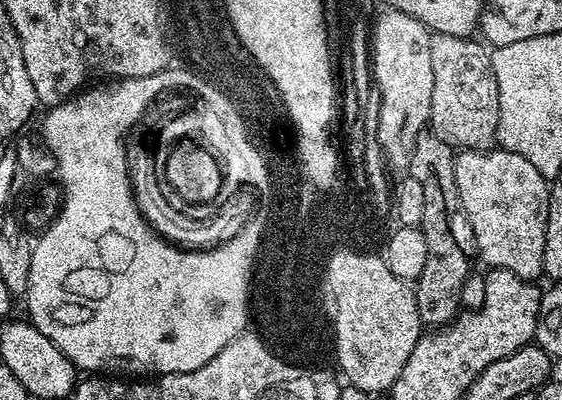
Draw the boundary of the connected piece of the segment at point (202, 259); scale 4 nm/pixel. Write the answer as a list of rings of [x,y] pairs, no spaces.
[[[175,66],[169,67],[167,71],[159,72],[153,76],[129,76],[127,78],[116,78],[111,82],[100,82],[95,86],[85,87],[76,93],[75,96],[69,96],[61,104],[51,105],[44,116],[44,136],[43,143],[51,149],[56,148],[56,156],[60,156],[60,168],[64,168],[64,184],[68,184],[68,208],[64,208],[64,216],[60,216],[60,224],[44,236],[44,244],[40,248],[32,248],[32,257],[30,258],[30,282],[26,299],[28,299],[27,319],[70,362],[75,364],[77,369],[83,370],[88,374],[115,374],[120,378],[155,378],[158,376],[169,376],[170,374],[186,374],[190,370],[198,370],[198,366],[206,366],[214,354],[222,351],[226,345],[236,336],[245,331],[244,328],[250,319],[250,300],[244,296],[244,280],[248,280],[248,260],[252,260],[252,248],[256,248],[256,240],[252,234],[252,229],[247,227],[238,230],[234,238],[230,238],[232,244],[225,242],[228,248],[223,244],[217,244],[214,248],[203,250],[189,250],[183,246],[177,246],[173,252],[170,252],[170,242],[166,245],[166,250],[162,258],[156,256],[156,246],[158,246],[158,233],[151,224],[147,226],[138,226],[132,228],[134,224],[144,220],[132,220],[132,208],[136,204],[136,197],[133,191],[133,182],[129,177],[129,165],[127,150],[125,148],[125,133],[128,124],[134,123],[140,109],[152,97],[153,92],[161,91],[166,85],[175,86],[178,89],[189,88],[191,73]]]

